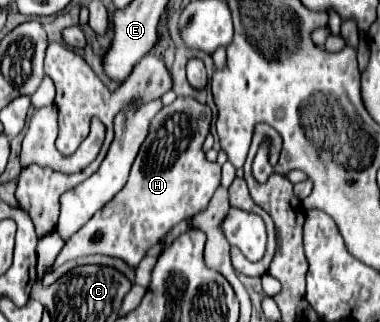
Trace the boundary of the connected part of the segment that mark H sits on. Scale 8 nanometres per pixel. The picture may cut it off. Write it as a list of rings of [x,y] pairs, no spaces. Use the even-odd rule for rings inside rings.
[[[186,98],[178,110],[176,104],[164,106],[150,122],[148,136],[132,164],[126,186],[64,244],[44,274],[54,272],[68,260],[90,254],[120,258],[130,268],[136,268],[148,250],[160,244],[176,224],[204,212],[222,178],[220,166],[208,162],[202,152],[202,144],[210,132],[210,120],[210,108],[194,98]]]

